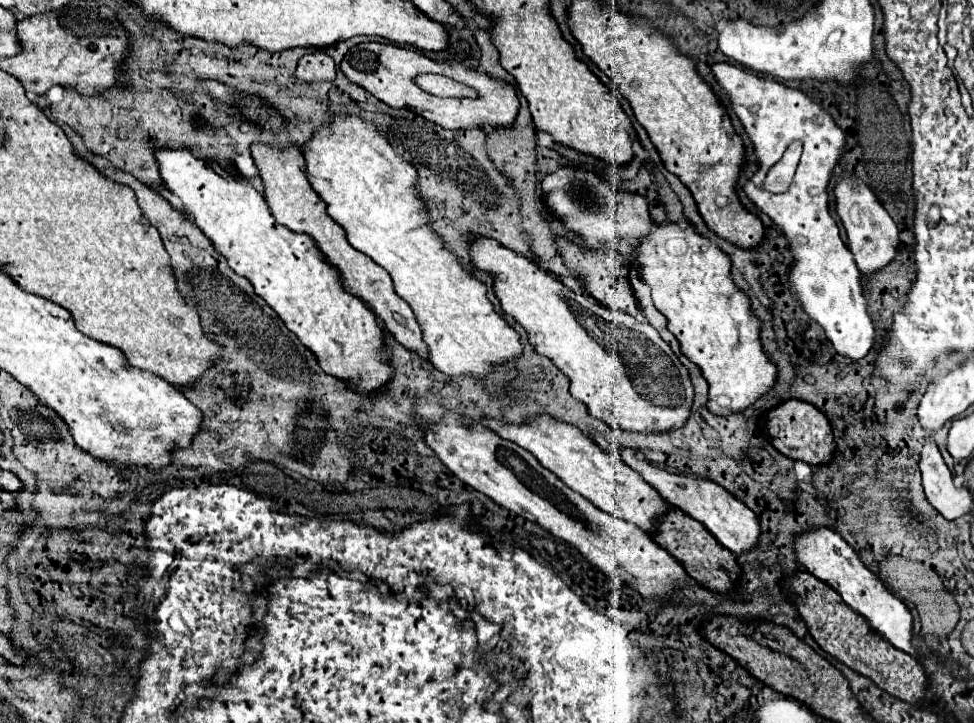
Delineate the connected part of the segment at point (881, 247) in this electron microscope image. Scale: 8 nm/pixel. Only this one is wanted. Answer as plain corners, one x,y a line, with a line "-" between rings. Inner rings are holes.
842,177
834,193
836,193
836,211
848,233
848,249
854,255
854,263
858,265
860,273
866,279
870,279
874,273
884,269
896,257
900,245
896,223
880,205
876,195
862,181
854,177

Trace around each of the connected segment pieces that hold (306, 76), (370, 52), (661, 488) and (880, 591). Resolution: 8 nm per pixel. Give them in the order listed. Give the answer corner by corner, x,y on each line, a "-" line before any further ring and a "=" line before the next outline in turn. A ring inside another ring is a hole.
322,51
308,53
298,61
296,77
300,81
332,81
336,77
334,59
=
368,41
368,43
354,45
344,55
340,67
342,67
342,73
350,81
358,83
368,93
372,93
376,99
384,101
386,105
416,111
418,115
422,115
430,123
436,123
444,129
474,129
474,127
480,129
484,125
510,129
516,115
518,115
518,107
520,107
514,87
508,85
502,79
492,79
490,75
466,65
468,51
470,51
470,45
466,41
462,41
462,53
458,53
456,59
434,61
434,59
422,55
418,49
412,49
412,47
400,47
400,45
394,45
394,43
-
422,73
438,73
438,75
446,75
454,81
460,81
464,85
476,89
480,93
480,99
442,99
442,97
434,97
434,95
422,91
416,85
414,79
=
630,449
622,451
622,461
626,465
630,465
634,471
638,471
662,495
664,501
668,501
672,507
680,509
688,517
700,521
722,543
722,547
726,547
734,555
746,553
746,551
750,551
752,547
756,547
760,543
762,529
760,529
760,523
758,523
756,515
744,503
740,503
732,493
722,489
720,485
716,485
712,481
696,479
696,477
682,477
682,475
662,471
656,465
648,463
646,459
640,459
=
820,527
814,531
806,531
802,535
798,535
796,539
796,555
798,555
798,561
814,575
818,577
820,581
824,581
826,585
830,585
840,597
842,601
852,609
856,611
858,615
862,615
868,625
878,633
882,635
886,641
890,641
894,647
906,651
906,653
912,653
916,659
920,659
920,653
918,649
914,647
912,639
914,639
914,617
910,613
910,609
906,607
906,603
898,597
894,597
886,583
882,583
860,559
858,559
858,553
832,529
826,529
826,527

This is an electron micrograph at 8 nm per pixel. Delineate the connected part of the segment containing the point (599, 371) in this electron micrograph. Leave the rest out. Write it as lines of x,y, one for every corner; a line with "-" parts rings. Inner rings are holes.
476,239
470,255
474,267
494,275
494,291
504,313
512,315
528,331
536,353
550,357
550,361
570,379
570,395
582,401
592,417
612,425
614,429
632,433
668,433
672,429
684,427
692,411
694,387
688,369
680,363
668,343
662,341
654,327
648,323
638,323
634,317
622,311
610,311
608,307
602,307
598,301
584,297
580,289
566,289
558,277
492,239

